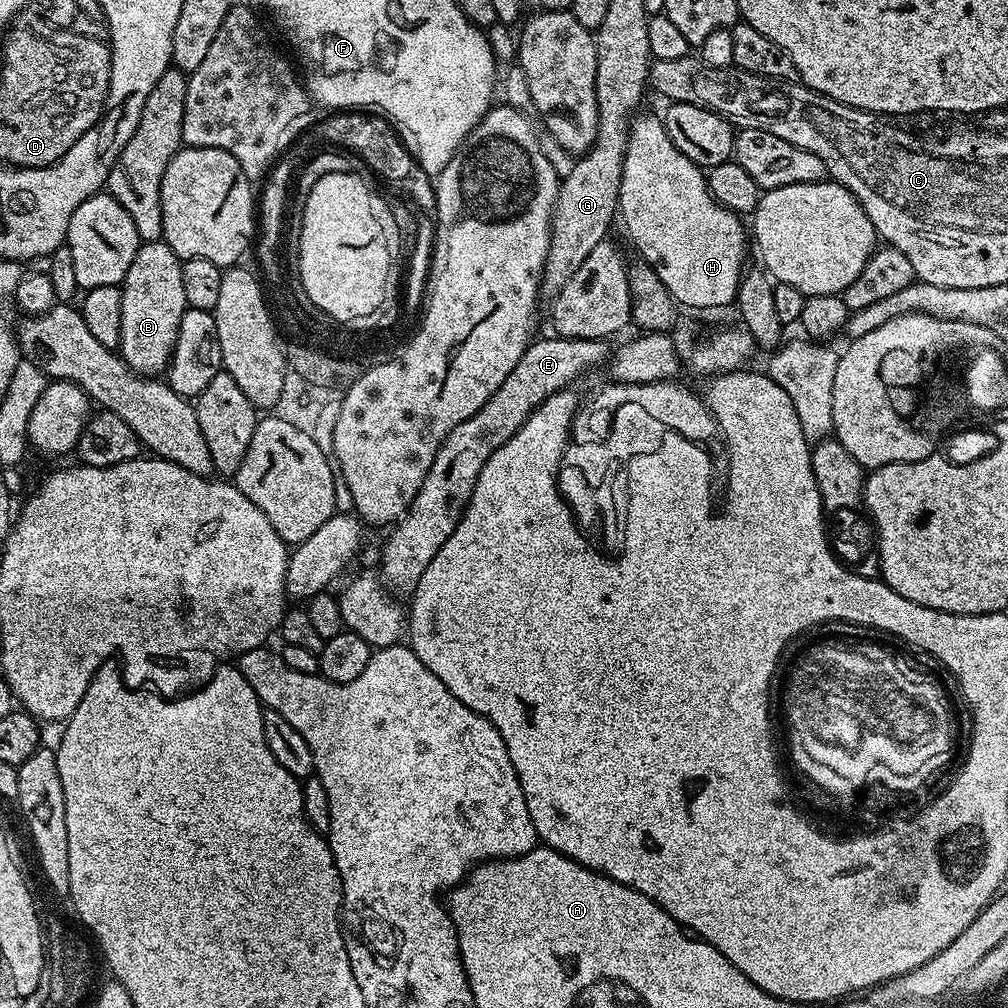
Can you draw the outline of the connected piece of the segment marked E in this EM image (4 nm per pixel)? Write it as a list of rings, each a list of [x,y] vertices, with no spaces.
[[[533,339],[528,348],[518,358],[518,366],[510,370],[506,382],[466,422],[454,426],[442,442],[418,494],[408,511],[396,521],[388,541],[384,544],[384,553],[380,556],[379,575],[389,592],[400,598],[411,597],[416,591],[426,566],[434,562],[434,554],[454,534],[456,523],[464,513],[474,482],[482,474],[482,466],[498,446],[502,446],[530,418],[532,411],[546,398],[556,392],[563,392],[579,378],[583,372],[596,368],[610,356],[608,340],[552,340]]]

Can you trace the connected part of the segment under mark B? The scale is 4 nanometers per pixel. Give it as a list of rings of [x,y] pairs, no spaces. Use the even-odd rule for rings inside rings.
[[[163,239],[149,240],[141,243],[134,254],[134,262],[130,262],[130,270],[126,270],[126,278],[120,288],[122,294],[122,338],[119,353],[126,363],[139,372],[141,376],[156,378],[168,367],[172,359],[172,351],[176,345],[176,331],[182,322],[184,309],[188,307],[186,293],[182,287],[182,261],[174,254],[170,245]]]

